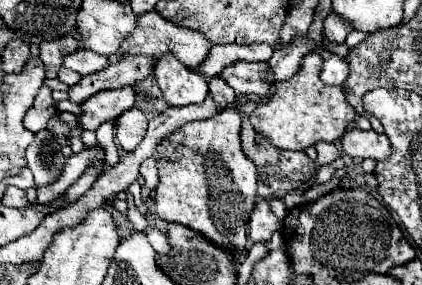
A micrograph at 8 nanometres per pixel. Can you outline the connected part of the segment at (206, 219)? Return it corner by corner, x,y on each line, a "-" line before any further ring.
237,108
221,110
209,120
185,124
171,136
163,138
153,152
153,158
157,160
159,170
159,184
155,188
155,214
161,220
177,222
199,232
217,248
235,250
231,254
243,256
247,252
247,222
257,198
257,170
241,150
239,126
241,112

